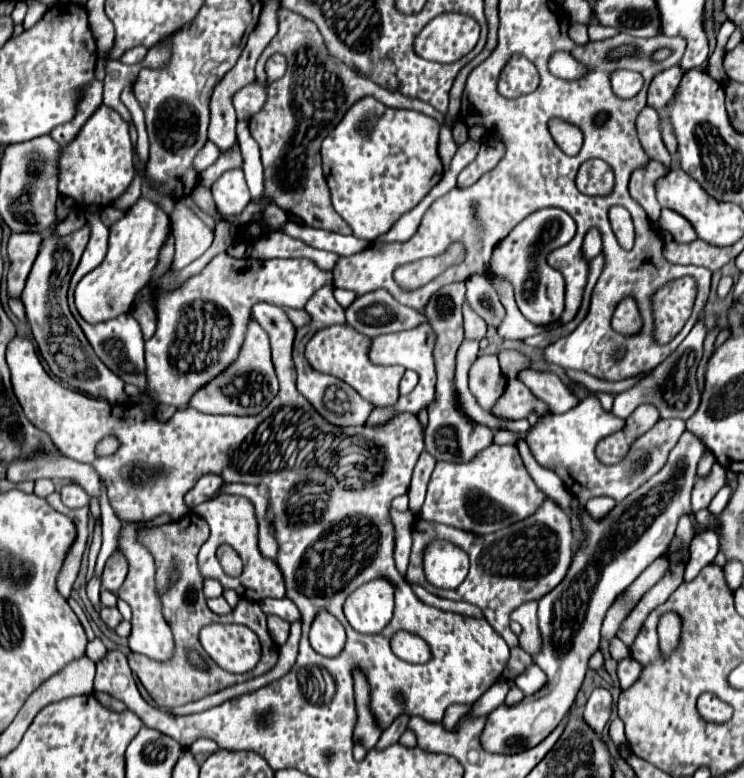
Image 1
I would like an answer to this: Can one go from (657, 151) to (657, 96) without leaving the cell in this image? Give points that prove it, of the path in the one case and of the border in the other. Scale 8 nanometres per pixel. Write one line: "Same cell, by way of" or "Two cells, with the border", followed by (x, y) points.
Two cells, with the border (647, 105), (651, 106), (651, 108), (654, 108), (655, 110), (662, 112)

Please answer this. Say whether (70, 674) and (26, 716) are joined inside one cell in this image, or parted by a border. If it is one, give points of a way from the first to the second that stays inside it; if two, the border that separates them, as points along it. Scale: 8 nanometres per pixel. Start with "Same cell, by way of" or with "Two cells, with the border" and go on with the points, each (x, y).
Same cell, by way of (49, 689)

